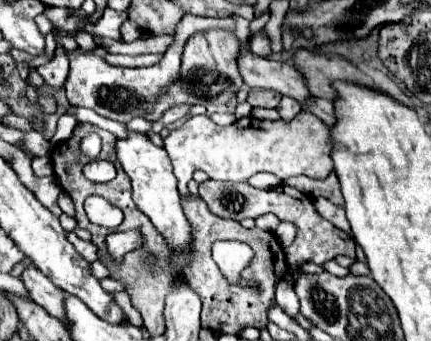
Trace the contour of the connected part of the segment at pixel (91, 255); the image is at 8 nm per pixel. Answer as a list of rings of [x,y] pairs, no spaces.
[[[73,231],[71,233],[67,233],[67,239],[69,239],[69,243],[73,243],[73,247],[77,249],[77,253],[85,259],[85,261],[97,261],[97,247],[93,245],[93,243],[89,243],[89,241],[81,241]]]

